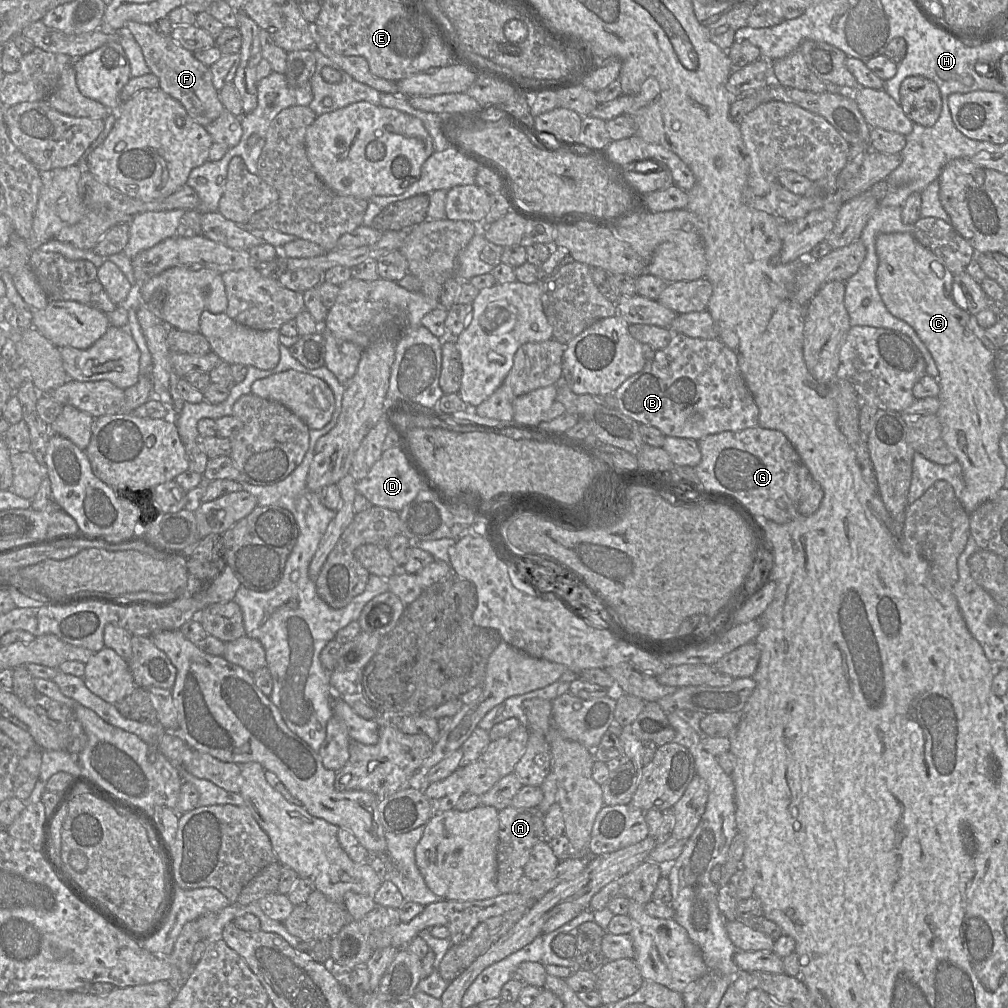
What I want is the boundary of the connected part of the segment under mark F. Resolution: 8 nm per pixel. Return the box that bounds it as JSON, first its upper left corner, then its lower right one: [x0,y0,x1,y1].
[125,21,225,127]

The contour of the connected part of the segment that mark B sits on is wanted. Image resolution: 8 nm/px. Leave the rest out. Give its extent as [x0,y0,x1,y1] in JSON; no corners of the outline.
[613,334,759,441]

